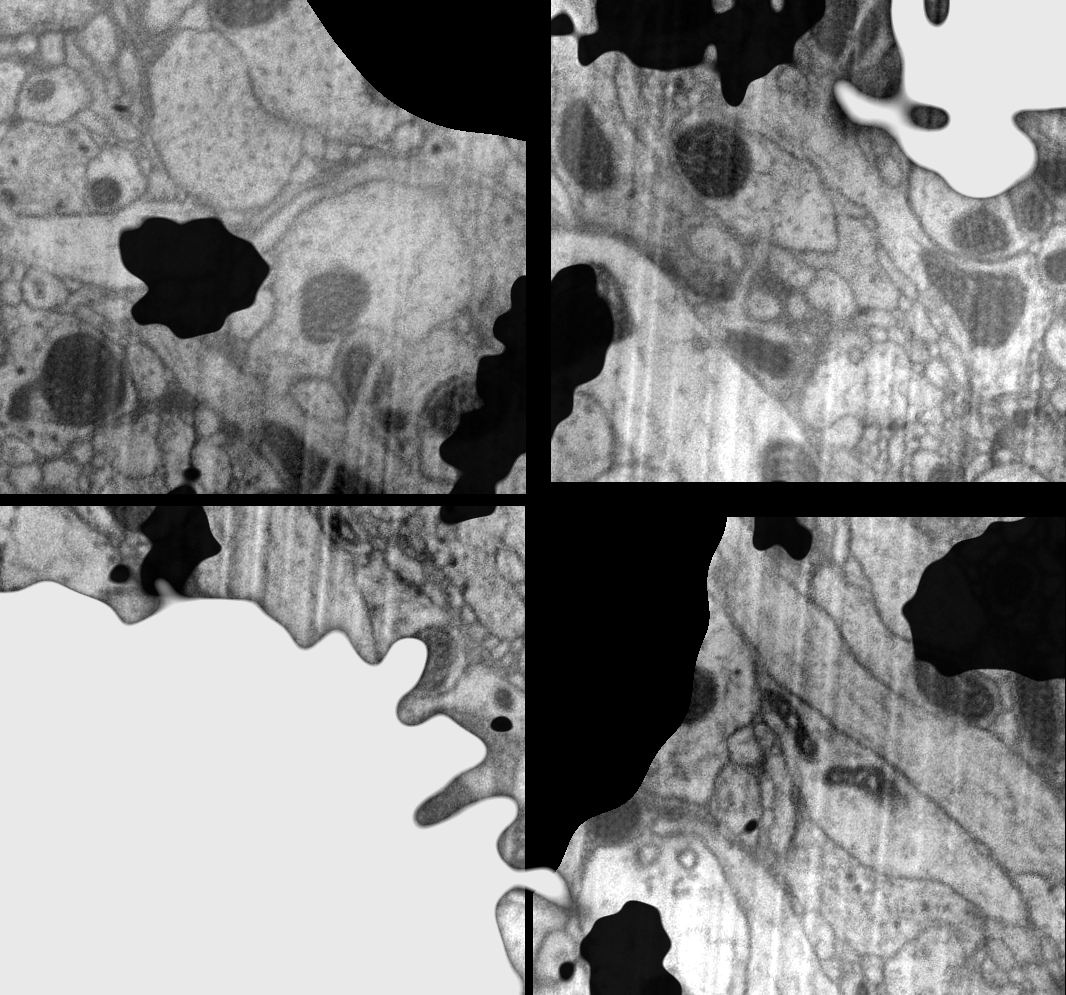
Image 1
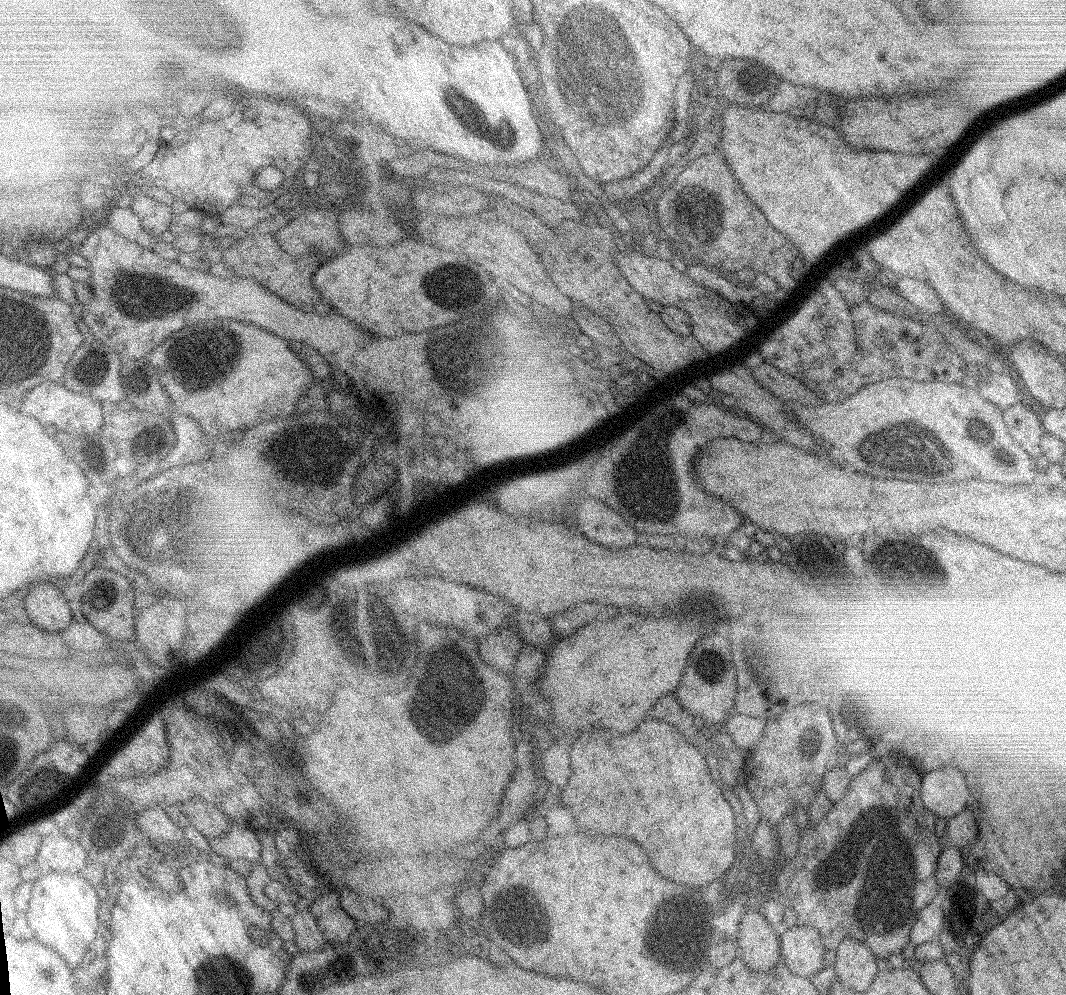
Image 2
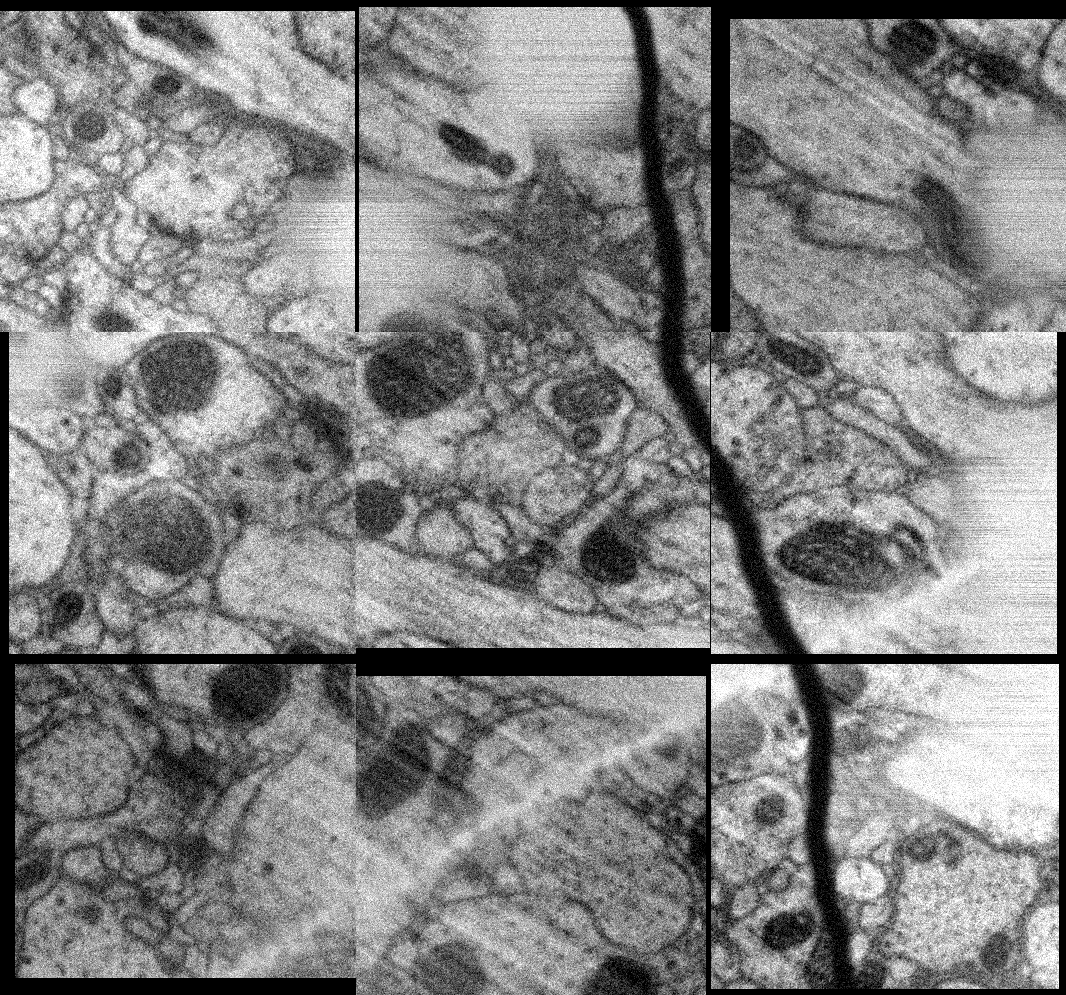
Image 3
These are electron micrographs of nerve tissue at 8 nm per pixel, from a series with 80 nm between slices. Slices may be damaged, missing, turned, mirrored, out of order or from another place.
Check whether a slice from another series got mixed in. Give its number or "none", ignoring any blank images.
none

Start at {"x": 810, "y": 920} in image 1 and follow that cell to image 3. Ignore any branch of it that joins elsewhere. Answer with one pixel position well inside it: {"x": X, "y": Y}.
{"x": 880, "y": 402}

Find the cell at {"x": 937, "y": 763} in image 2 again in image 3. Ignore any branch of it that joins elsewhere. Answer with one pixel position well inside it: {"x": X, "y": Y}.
{"x": 877, "y": 830}

